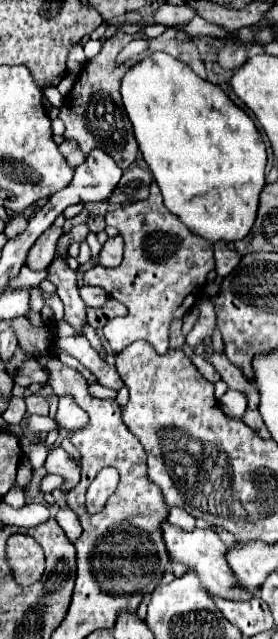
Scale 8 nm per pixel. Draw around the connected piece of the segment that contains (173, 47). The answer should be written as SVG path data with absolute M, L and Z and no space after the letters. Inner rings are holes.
M174 27L166 29L160 37L156 39L146 39L148 41L148 49L146 53L152 53L152 51L164 51L164 53L170 53L174 55L176 59L184 61L186 65L192 67L192 71L196 75L200 75L202 79L206 79L206 69L204 69L204 63L198 55L198 49L190 43L190 37Z

